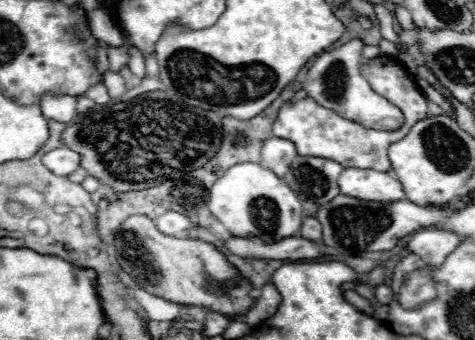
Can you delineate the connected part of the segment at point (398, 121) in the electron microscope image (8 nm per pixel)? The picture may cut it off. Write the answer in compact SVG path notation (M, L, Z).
M352 39L342 47L324 51L314 61L302 87L308 91L308 97L312 97L322 107L334 109L336 113L352 121L358 121L364 127L386 129L386 131L400 129L400 125L404 125L404 113L400 113L400 109L396 109L392 101L388 101L386 97L380 97L358 71L358 63L362 61L362 49L364 49L364 41Z

